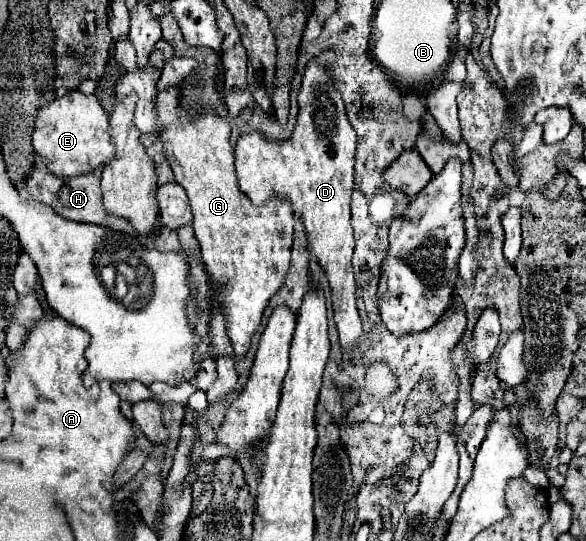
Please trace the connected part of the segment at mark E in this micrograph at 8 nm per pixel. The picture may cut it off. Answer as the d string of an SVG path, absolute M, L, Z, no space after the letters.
M72 90L48 106L42 106L32 134L32 146L34 152L42 156L46 168L58 178L96 172L114 158L108 116L96 96L84 96L80 90Z

